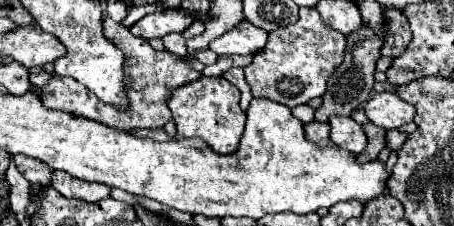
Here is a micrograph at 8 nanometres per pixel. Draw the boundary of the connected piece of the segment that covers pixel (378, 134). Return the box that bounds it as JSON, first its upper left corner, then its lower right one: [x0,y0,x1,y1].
[358,122,386,162]

